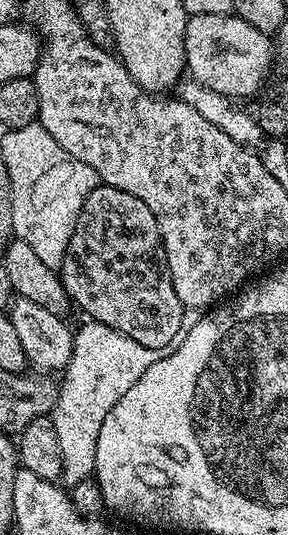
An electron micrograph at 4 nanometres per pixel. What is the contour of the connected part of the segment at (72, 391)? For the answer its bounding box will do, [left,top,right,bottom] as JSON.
[50,321,161,487]

